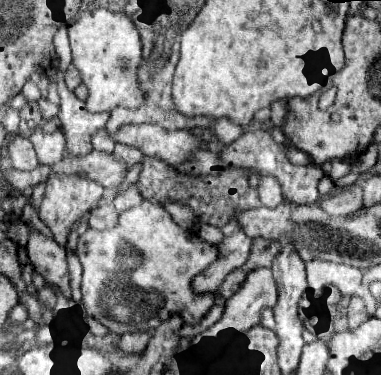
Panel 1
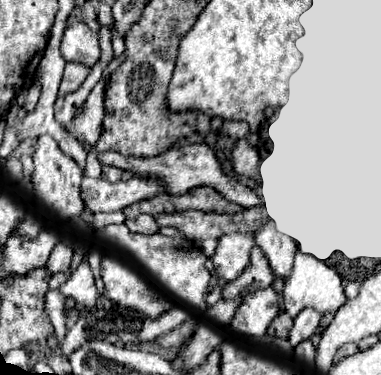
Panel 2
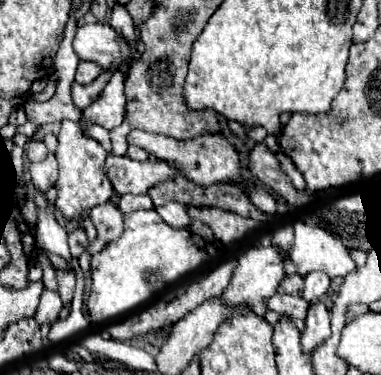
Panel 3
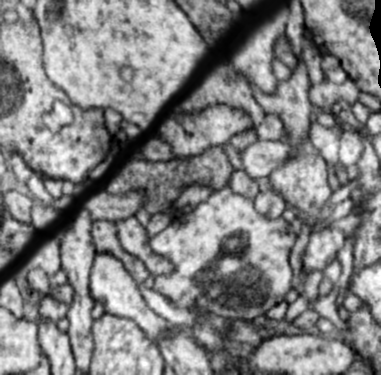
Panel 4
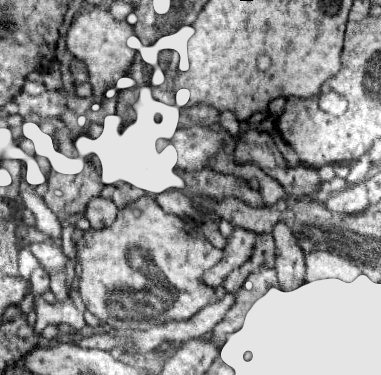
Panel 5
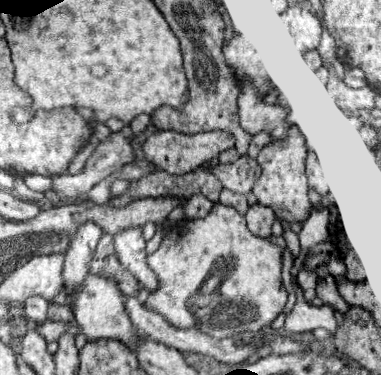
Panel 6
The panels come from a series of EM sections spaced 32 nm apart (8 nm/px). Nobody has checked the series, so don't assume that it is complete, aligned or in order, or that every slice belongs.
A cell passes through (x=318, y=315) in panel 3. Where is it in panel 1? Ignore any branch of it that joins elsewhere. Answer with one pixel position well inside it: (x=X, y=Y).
(x=309, y=374)

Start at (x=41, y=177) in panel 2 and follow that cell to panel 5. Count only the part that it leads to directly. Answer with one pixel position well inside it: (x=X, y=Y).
(x=72, y=183)

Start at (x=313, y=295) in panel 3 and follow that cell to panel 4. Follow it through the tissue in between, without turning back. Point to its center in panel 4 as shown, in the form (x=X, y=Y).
(x=36, y=280)

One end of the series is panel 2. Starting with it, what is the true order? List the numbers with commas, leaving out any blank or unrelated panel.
2, 3, 6, 5, 4, 1

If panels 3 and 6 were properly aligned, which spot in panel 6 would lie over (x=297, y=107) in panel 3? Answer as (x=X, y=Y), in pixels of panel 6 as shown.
(x=68, y=102)

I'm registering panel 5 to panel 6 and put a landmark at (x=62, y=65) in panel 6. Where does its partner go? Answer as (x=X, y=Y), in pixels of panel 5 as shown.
(x=294, y=54)

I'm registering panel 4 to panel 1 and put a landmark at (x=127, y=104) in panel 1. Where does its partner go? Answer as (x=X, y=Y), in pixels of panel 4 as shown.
(x=235, y=83)

